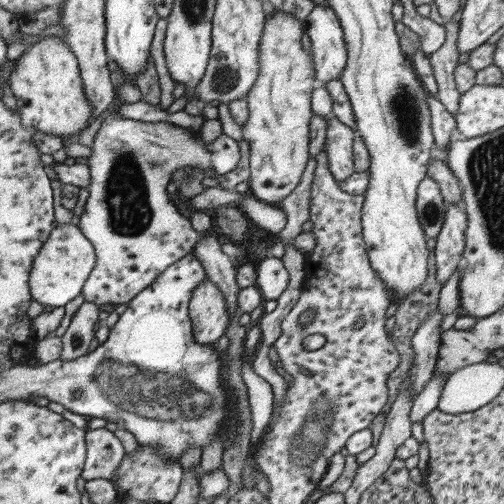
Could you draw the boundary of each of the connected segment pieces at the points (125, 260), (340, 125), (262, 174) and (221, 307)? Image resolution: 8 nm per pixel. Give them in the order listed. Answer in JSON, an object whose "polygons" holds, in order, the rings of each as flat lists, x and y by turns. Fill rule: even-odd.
{"polygons":[[[120,104,112,108,94,137,92,155,89,160,92,175,89,196,80,218,82,234,93,244,96,260,94,268,82,289,85,302,100,307,103,304,126,304,139,292,156,280,159,274,173,262,193,252,200,234,194,230,191,220,184,217,168,196,166,186,172,171,190,165,211,175,232,172,240,160,240,147,234,138,222,133,213,142,204,142,200,132,176,126,167,121,152,123,124,118,119,114]],[[329,114,325,119,328,124,325,138,328,166,338,182,355,173,353,142,357,134,333,114]],[[276,9,275,13,265,19,264,30,262,31,262,38,259,46,259,71,258,76,255,78,255,83,252,85,252,88,249,90,247,105,249,108,248,120,243,124,242,136,243,140,250,145,249,148,249,193,256,197,258,200,264,201,265,203,272,204,278,202,283,202,286,195,289,195,292,190,294,190,300,182,301,176,303,175,304,169,309,161,309,142,310,142,310,123,313,113,310,108,312,93,314,92,315,87,318,85,316,80,316,67,314,64,314,59,312,56,304,50,302,47,302,34,304,29,304,21,300,20,297,16,287,13,286,11]],[[208,279,192,291,188,308,194,339,200,345,212,345,225,335,230,322,221,290]]]}

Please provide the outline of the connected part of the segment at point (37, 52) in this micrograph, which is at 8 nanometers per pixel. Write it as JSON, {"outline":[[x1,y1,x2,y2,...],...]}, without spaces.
{"outline":[[42,36,38,42,30,44,30,47,12,64,14,69,11,70,8,81,14,97,16,97,17,108,21,112,25,127,33,126,37,128,37,131,42,131,47,135,59,136,63,140,64,137,77,139,81,131,90,126,89,118,93,106,86,99,76,55,62,37]]}

